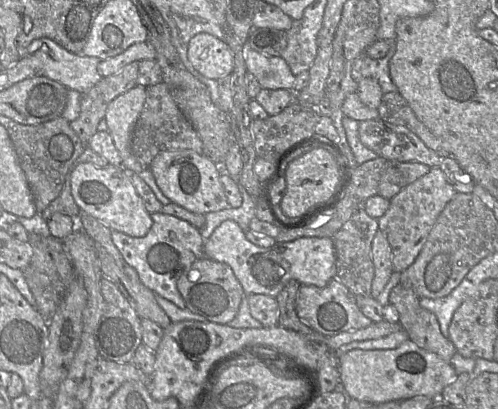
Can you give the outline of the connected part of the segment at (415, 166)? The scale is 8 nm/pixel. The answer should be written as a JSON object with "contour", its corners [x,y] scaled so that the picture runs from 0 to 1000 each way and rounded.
{"contour":[[[779,394],[763,433],[759,477],[785,489],[861,418],[861,406],[839,396]]]}

